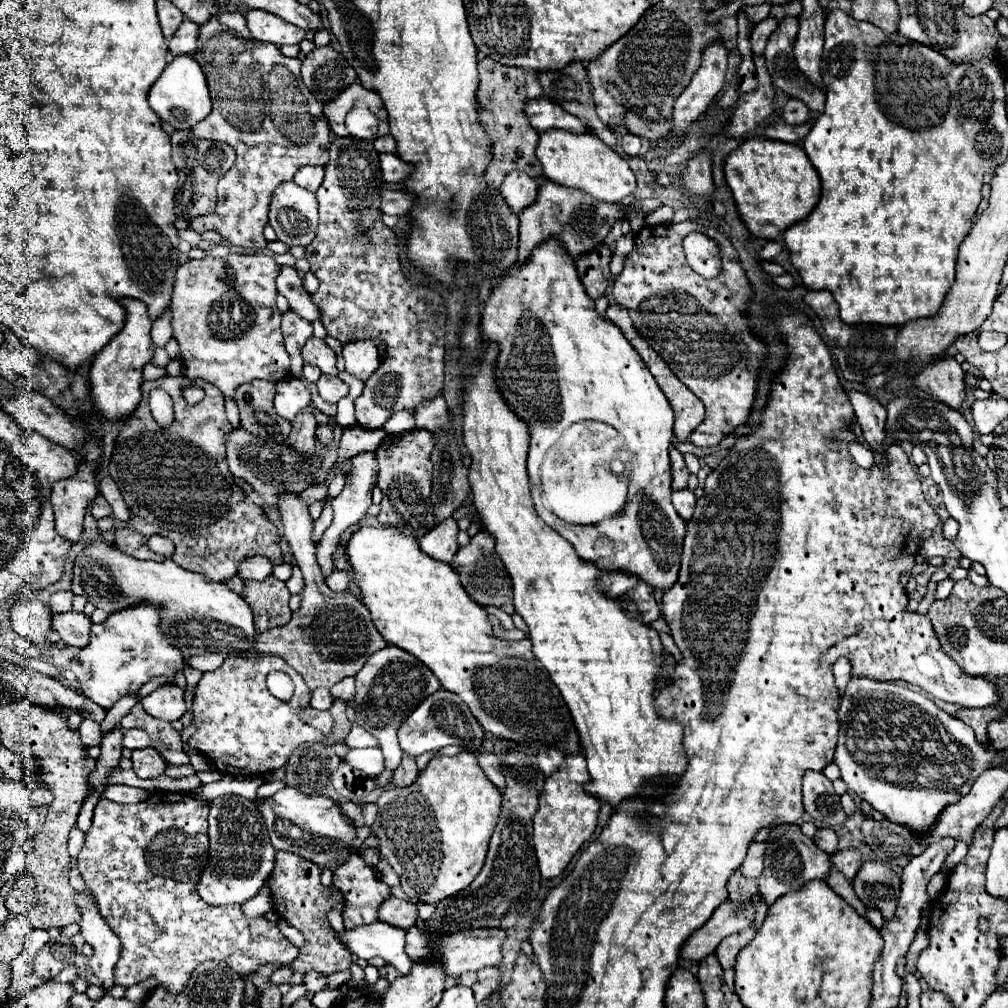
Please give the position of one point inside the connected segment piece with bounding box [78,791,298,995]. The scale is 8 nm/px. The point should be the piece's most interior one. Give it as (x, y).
(142, 861)

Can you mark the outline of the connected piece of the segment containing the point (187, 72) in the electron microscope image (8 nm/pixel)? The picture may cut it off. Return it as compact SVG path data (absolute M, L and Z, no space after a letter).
M192 55L174 57L152 85L148 93L148 103L160 115L162 121L168 121L176 129L192 129L198 121L202 121L210 113L212 101L204 71L198 67L198 61L192 59Z

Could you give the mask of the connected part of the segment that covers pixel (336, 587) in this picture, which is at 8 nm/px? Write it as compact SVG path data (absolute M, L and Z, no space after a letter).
M332 571L330 575L328 575L328 579L326 579L326 585L332 589L332 591L344 591L346 587L348 587L348 583L350 583L350 575L348 575L348 571Z

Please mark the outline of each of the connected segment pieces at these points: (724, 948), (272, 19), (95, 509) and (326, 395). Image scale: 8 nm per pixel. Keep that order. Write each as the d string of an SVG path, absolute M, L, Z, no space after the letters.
M748 927L748 929L744 929L744 931L740 931L740 933L734 933L734 935L726 937L726 939L718 945L716 957L718 957L720 965L722 965L722 969L732 969L732 967L734 967L738 951L740 951L742 947L746 947L746 945L752 941L754 935L756 935L756 931L754 931L752 927Z
M254 9L248 11L246 15L248 29L254 39L258 41L268 41L268 43L278 43L278 45L294 45L306 39L306 31L280 19L278 15Z
M96 495L96 499L92 501L92 511L90 511L96 519L104 519L112 515L112 509L108 507L108 501L102 495Z
M322 375L316 387L318 387L320 397L330 403L338 403L342 397L348 395L348 385L340 377L334 377L334 375Z

